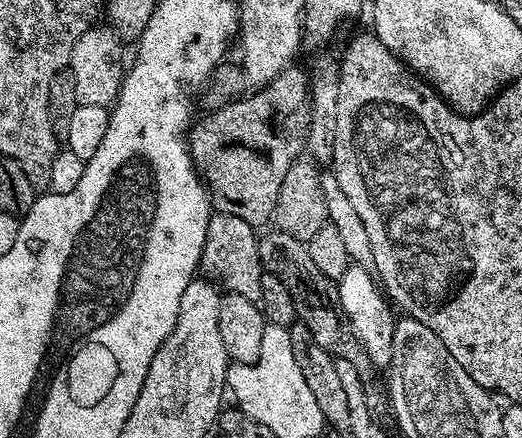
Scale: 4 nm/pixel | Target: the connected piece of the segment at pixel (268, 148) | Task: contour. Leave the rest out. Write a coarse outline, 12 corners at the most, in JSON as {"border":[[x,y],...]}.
{"border":[[292,63],[193,122],[217,212],[273,218],[306,149],[310,79]]}

